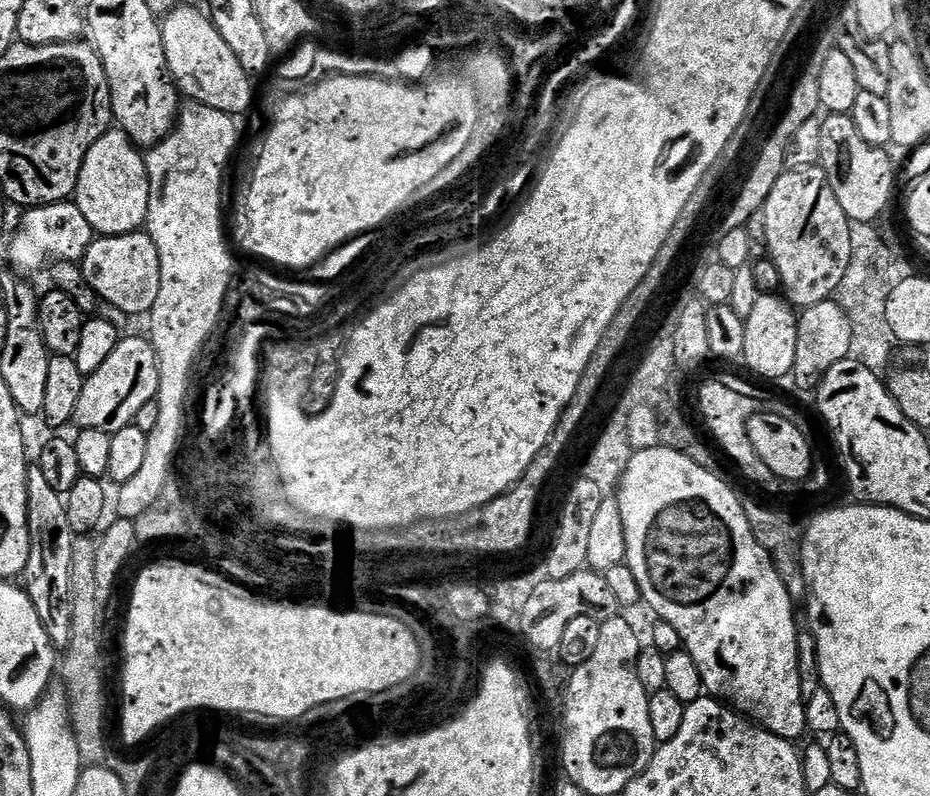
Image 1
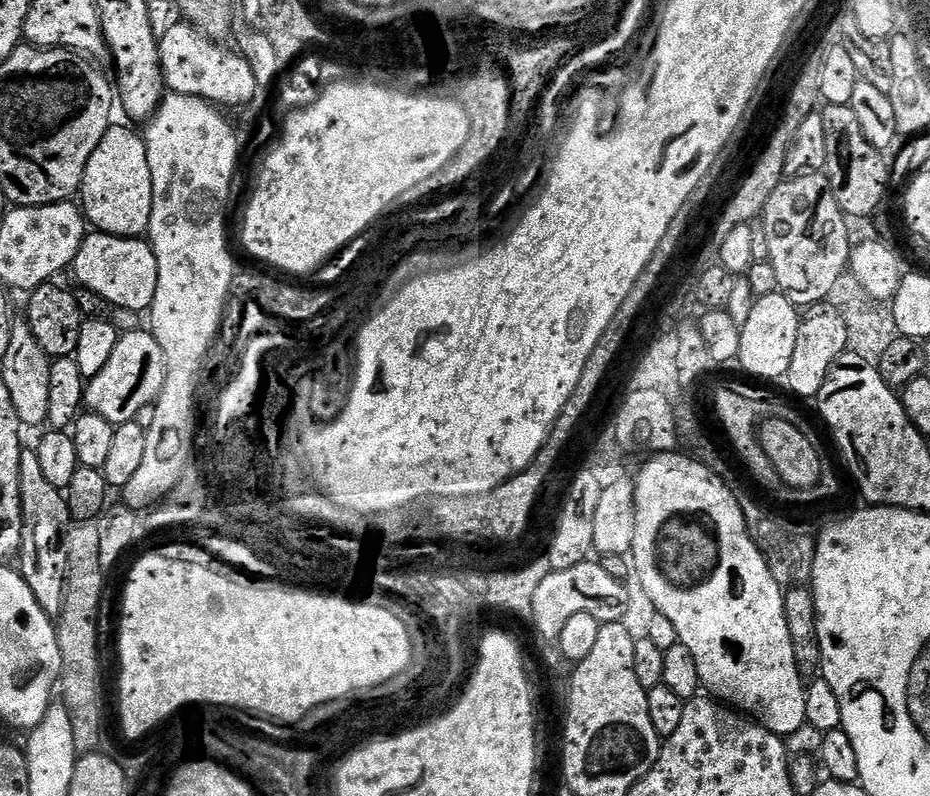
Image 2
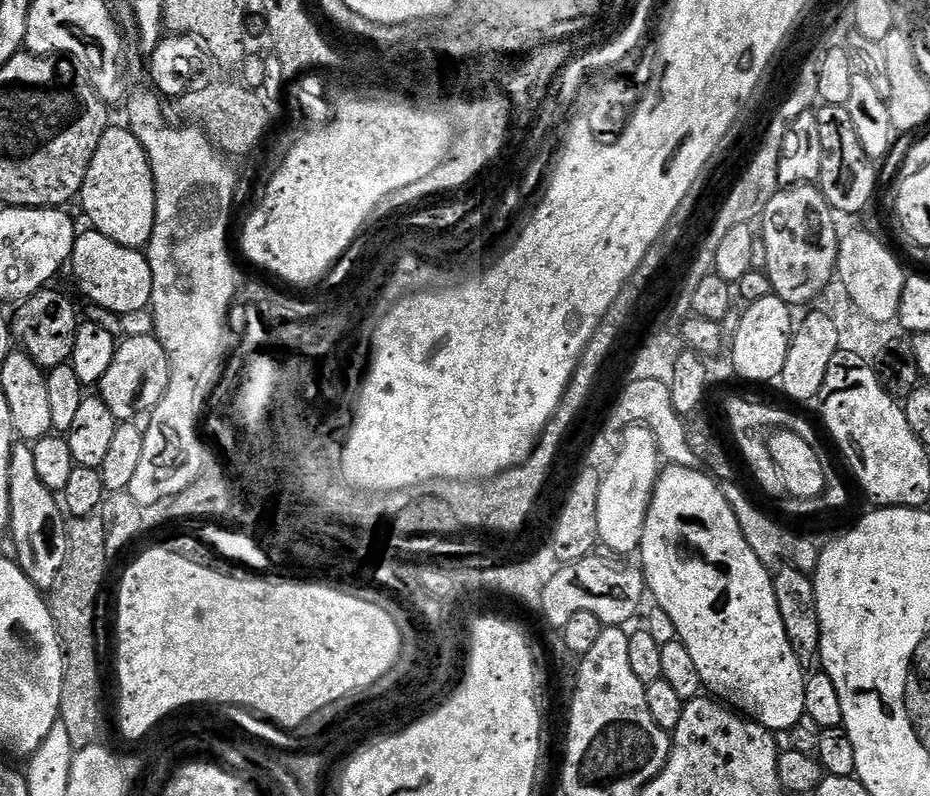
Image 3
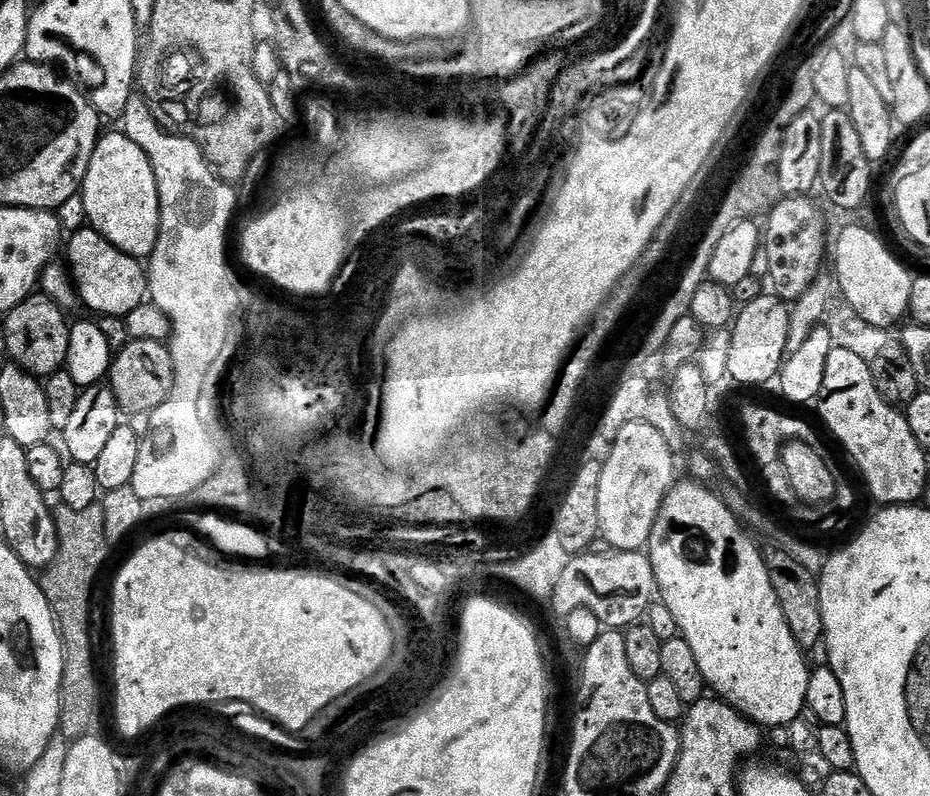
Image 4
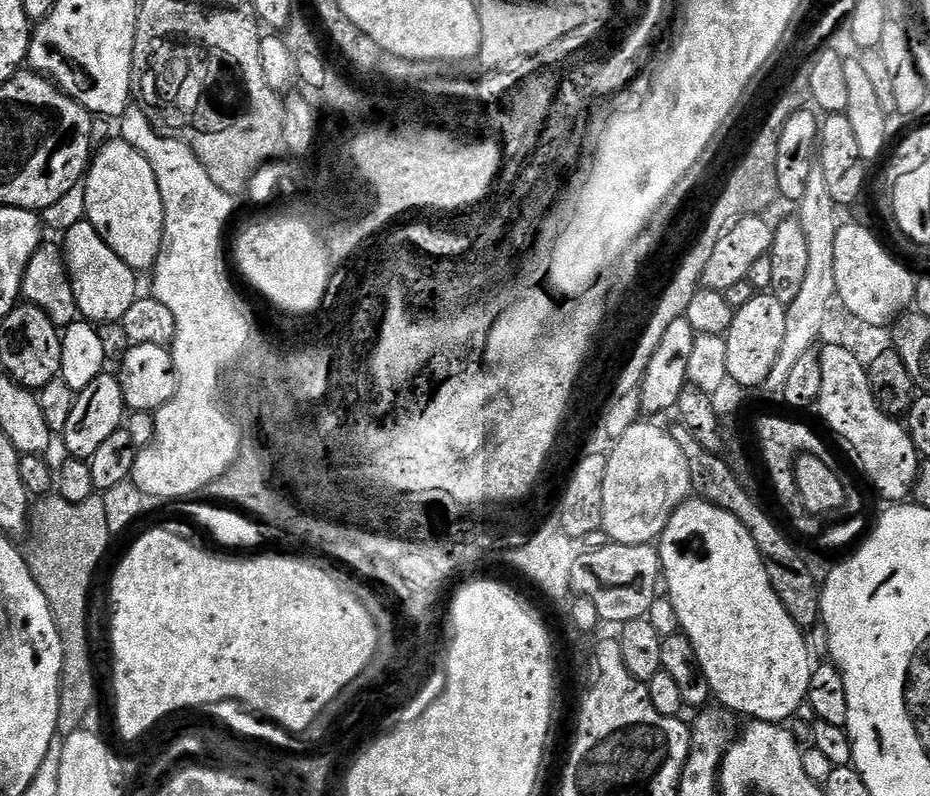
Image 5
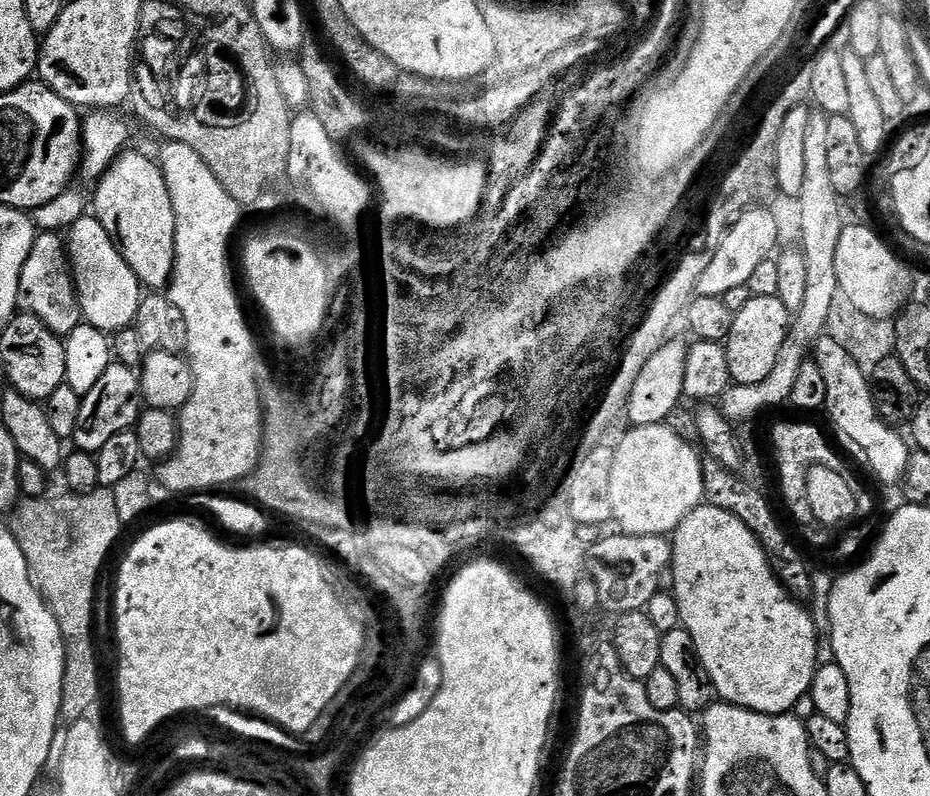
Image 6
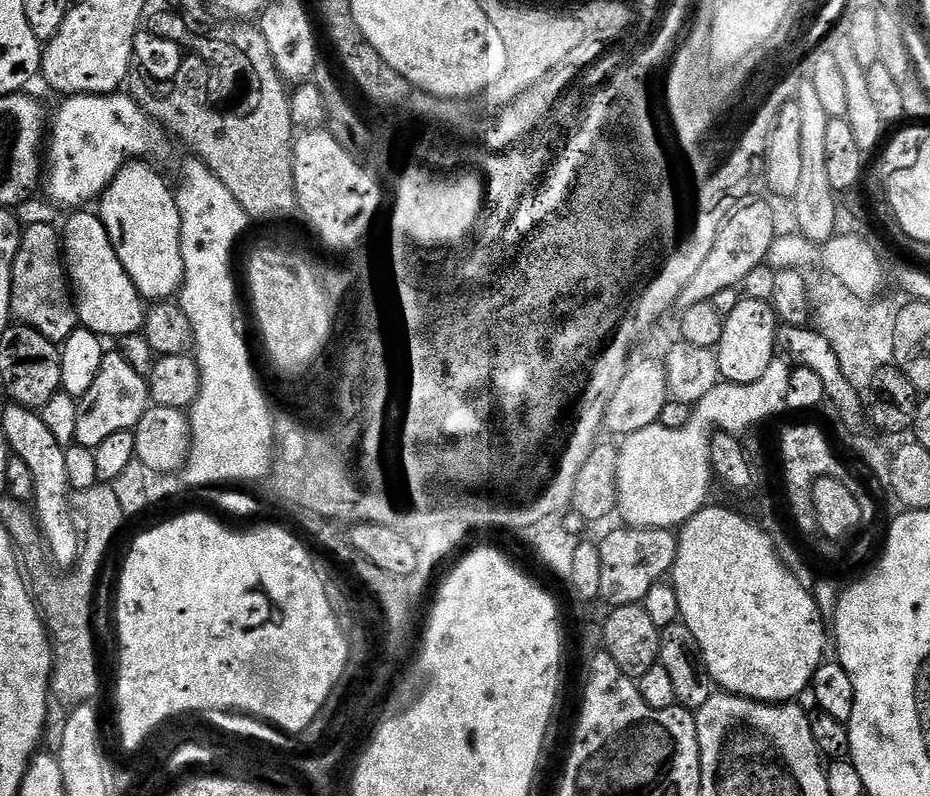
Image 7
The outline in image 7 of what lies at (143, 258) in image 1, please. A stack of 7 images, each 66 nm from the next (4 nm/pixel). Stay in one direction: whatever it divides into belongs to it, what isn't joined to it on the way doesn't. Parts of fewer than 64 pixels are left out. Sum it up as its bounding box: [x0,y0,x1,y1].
[62,210,146,338]

